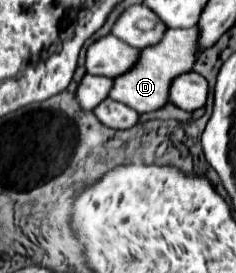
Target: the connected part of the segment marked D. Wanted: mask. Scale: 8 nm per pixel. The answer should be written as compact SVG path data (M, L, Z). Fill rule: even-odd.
M197 28L187 30L167 30L163 34L163 40L151 48L141 50L143 56L139 56L139 64L131 68L131 72L125 72L119 78L113 78L113 86L109 92L109 98L127 104L129 108L141 112L151 112L167 104L167 88L171 80L183 72L189 72L195 58L197 58Z

